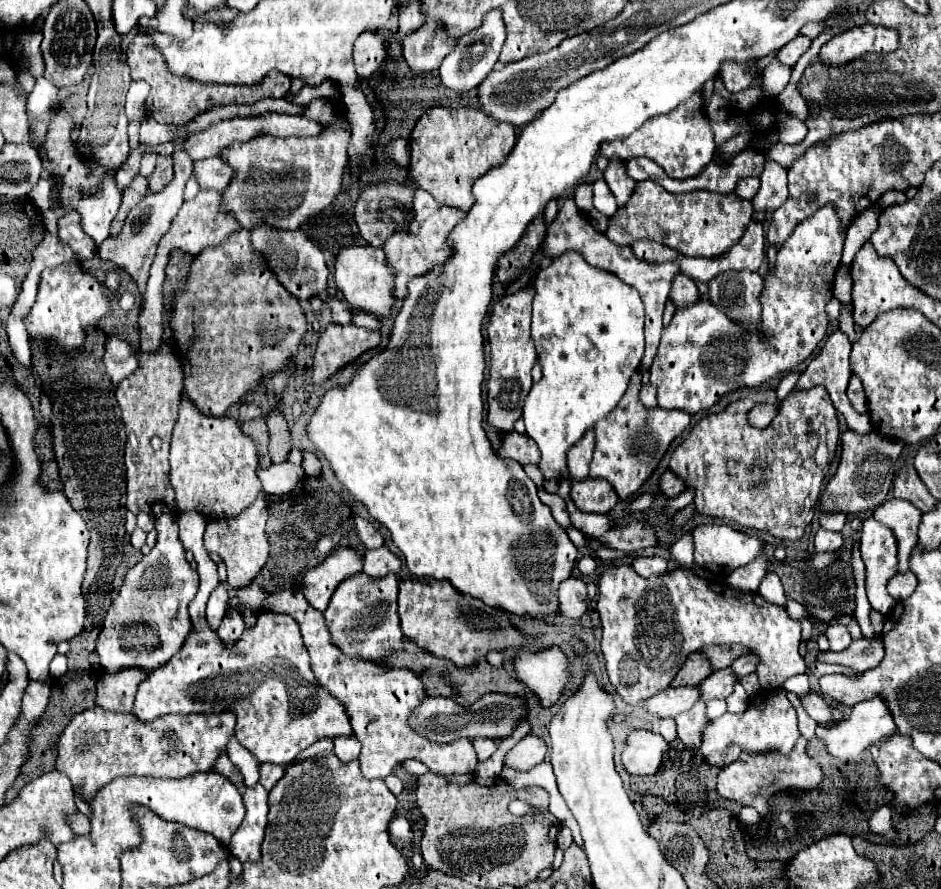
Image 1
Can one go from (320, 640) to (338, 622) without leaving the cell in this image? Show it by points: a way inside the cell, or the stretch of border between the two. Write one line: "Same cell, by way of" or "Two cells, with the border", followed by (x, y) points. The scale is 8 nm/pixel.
Two cells, with the border (324, 612), (331, 637), (341, 651), (350, 656), (359, 656), (365, 661), (377, 661)

